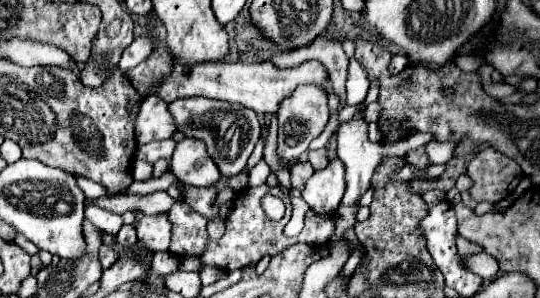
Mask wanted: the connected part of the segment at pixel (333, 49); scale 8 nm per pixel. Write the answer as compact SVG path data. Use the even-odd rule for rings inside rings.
M330 30L322 32L320 38L316 38L310 44L310 48L282 52L282 54L268 58L268 62L272 62L278 68L292 68L292 66L298 66L306 60L322 62L330 74L334 94L338 94L340 100L344 102L344 98L346 98L346 86L344 84L346 84L346 76L348 76L348 56L342 50L342 42L328 38L328 32Z

